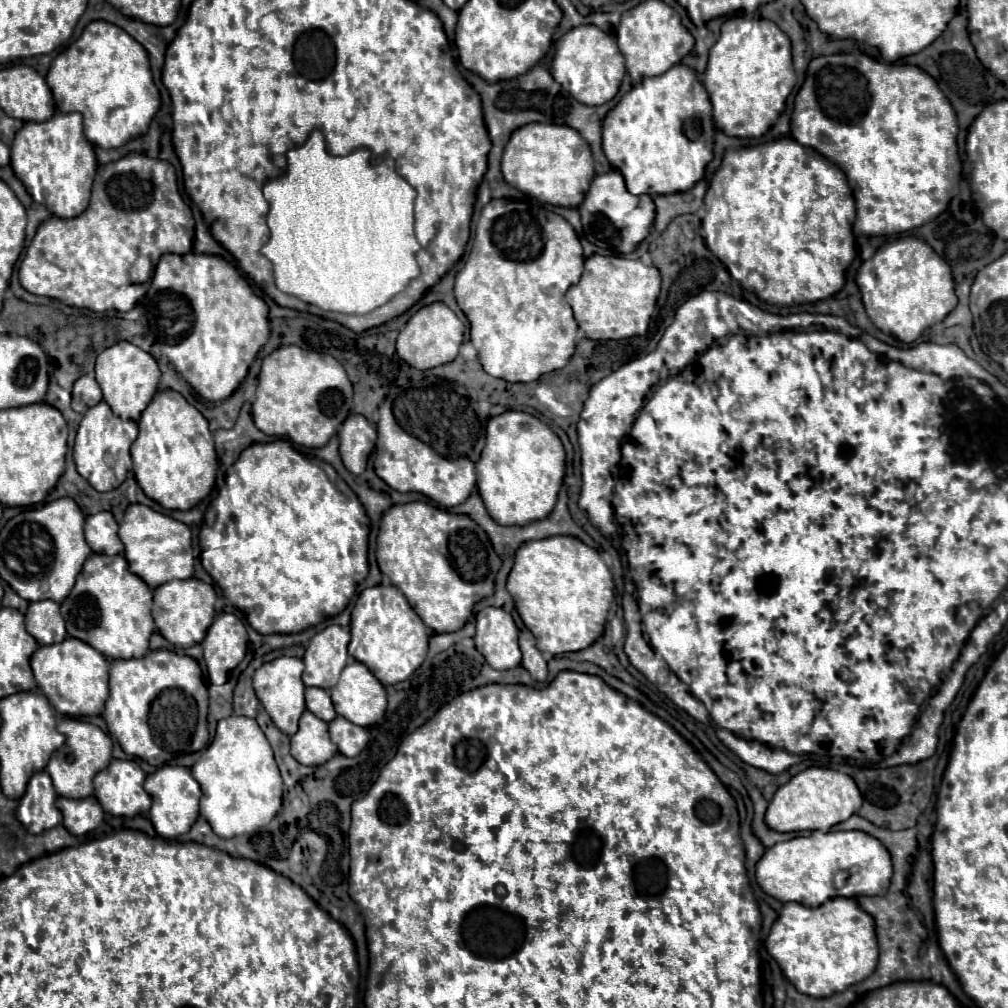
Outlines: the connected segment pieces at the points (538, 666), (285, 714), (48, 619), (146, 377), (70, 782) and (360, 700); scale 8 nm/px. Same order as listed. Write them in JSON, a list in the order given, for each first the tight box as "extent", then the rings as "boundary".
[{"extent":[519,629,547,681],"boundary":[[[527,629],[521,631],[519,647],[523,653],[521,665],[531,673],[531,677],[535,681],[545,681],[547,679],[547,661],[543,657],[543,653],[535,647],[535,637],[531,635],[531,631],[527,631]]]},{"extent":[253,657,305,735],"boundary":[[[279,657],[275,661],[269,661],[263,667],[259,667],[253,675],[253,687],[259,701],[265,705],[275,727],[287,735],[293,735],[297,731],[299,717],[305,711],[305,699],[303,699],[305,685],[301,681],[301,675],[303,675],[303,661],[297,657]]]},{"extent":[25,601,67,645],"boundary":[[[35,601],[29,603],[25,613],[27,633],[37,639],[39,645],[61,643],[67,637],[63,617],[59,613],[59,603],[55,601]]]},{"extent":[95,341,161,421],"boundary":[[[119,341],[97,357],[95,375],[97,375],[97,383],[101,385],[103,399],[107,401],[111,411],[115,415],[119,415],[121,419],[137,421],[141,417],[143,409],[153,399],[153,395],[157,393],[157,383],[159,383],[161,371],[157,367],[157,361],[149,353],[145,353],[143,349],[139,349],[137,345],[133,345],[129,341]]]},{"extent":[47,719,111,799],"boundary":[[[65,719],[57,725],[57,729],[61,735],[65,735],[65,745],[59,747],[55,755],[51,755],[47,773],[53,779],[57,795],[69,799],[85,799],[93,793],[93,777],[111,761],[111,739],[97,725],[79,719]]]},{"extent":[331,661,387,727],"boundary":[[[349,661],[343,669],[337,689],[331,689],[331,699],[337,715],[361,727],[375,725],[387,709],[383,685],[359,661]]]}]

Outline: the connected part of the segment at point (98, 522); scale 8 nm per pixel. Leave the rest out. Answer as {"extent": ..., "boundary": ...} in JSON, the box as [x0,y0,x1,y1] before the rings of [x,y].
{"extent":[85,511,125,555],"boundary":[[[109,511],[91,515],[85,521],[87,545],[93,551],[99,551],[99,553],[105,553],[105,555],[123,553],[125,547],[123,547],[123,541],[119,539],[117,531],[119,531],[119,525],[117,525],[117,521],[113,519],[113,515]]]}

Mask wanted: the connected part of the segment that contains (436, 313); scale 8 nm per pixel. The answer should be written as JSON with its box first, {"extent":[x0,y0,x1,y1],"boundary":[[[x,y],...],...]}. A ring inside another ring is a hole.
{"extent":[397,303,465,369],"boundary":[[[431,303],[423,309],[419,309],[405,325],[405,329],[397,337],[397,355],[409,363],[415,369],[431,369],[439,367],[443,363],[451,363],[457,353],[459,345],[463,341],[465,325],[459,321],[459,317],[443,303]]]}

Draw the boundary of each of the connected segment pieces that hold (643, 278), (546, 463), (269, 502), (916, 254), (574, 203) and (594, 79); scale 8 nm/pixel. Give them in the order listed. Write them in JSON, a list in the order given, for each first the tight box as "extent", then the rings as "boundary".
[{"extent":[569,255,661,339],"boundary":[[[591,255],[585,261],[581,281],[569,289],[569,303],[573,307],[579,329],[589,339],[627,339],[645,335],[651,313],[655,309],[661,289],[661,275],[655,267],[643,265],[639,259]]]},{"extent":[477,411,563,525],"boundary":[[[505,411],[489,419],[487,443],[477,463],[477,489],[495,523],[523,525],[545,519],[557,503],[563,475],[563,443],[545,423],[523,411]]]},{"extent":[199,439,369,635],"boundary":[[[277,439],[277,441],[271,441],[271,443],[255,443],[251,447],[247,447],[239,461],[227,469],[225,479],[225,485],[219,489],[217,497],[215,497],[210,503],[209,510],[206,511],[201,527],[201,533],[199,533],[199,541],[201,541],[201,563],[205,567],[205,571],[215,579],[215,583],[223,589],[225,597],[235,605],[239,607],[241,611],[245,611],[247,615],[247,621],[249,625],[263,633],[263,635],[269,635],[269,633],[299,633],[299,631],[305,631],[307,627],[313,627],[317,625],[319,621],[323,621],[325,617],[335,617],[339,615],[351,601],[351,597],[355,595],[357,591],[357,585],[367,577],[369,573],[369,565],[367,565],[367,537],[369,537],[369,517],[363,509],[363,505],[359,503],[357,495],[349,489],[349,485],[345,481],[339,479],[337,471],[313,457],[313,459],[307,459],[303,457],[297,449],[293,449],[293,445],[285,439]]]},{"extent":[857,237,957,343],"boundary":[[[899,237],[879,247],[877,253],[859,267],[857,285],[863,295],[865,311],[873,321],[873,325],[887,335],[897,337],[903,343],[913,343],[927,327],[941,323],[955,309],[957,303],[951,267],[939,255],[935,255],[935,251],[931,251],[931,247],[925,241],[917,237]]]},{"extent":[501,123,595,207],"boundary":[[[529,123],[513,131],[503,153],[501,171],[511,187],[559,207],[579,207],[595,175],[589,143],[575,129],[555,123]]]},{"extent":[551,25,625,105],"boundary":[[[581,25],[571,29],[557,41],[557,51],[551,65],[553,79],[571,97],[583,105],[603,105],[613,99],[625,75],[625,57],[621,55],[617,41],[595,25]]]}]

